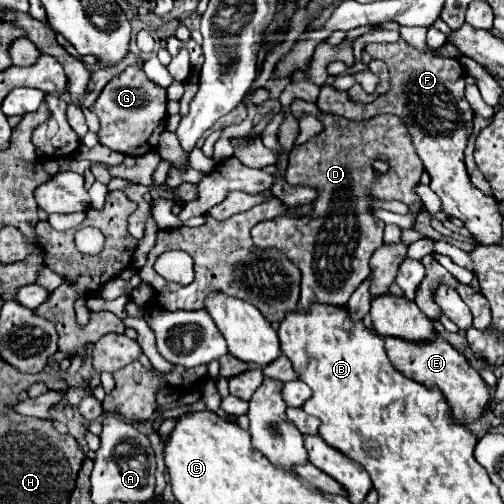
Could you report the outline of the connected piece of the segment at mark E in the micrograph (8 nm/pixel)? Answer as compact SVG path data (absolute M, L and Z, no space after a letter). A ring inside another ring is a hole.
M436 334L432 340L426 340L426 342L410 342L410 340L404 340L404 338L388 336L384 340L384 346L386 346L386 354L388 354L390 362L404 376L408 376L416 382L422 382L426 386L436 386L436 388L442 390L442 394L446 396L446 400L452 408L452 414L458 422L466 424L468 420L478 418L484 412L484 408L488 406L488 388L486 388L484 380L468 364L464 354L460 354L440 334Z

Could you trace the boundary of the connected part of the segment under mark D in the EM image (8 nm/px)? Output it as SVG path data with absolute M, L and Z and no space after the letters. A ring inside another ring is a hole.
M294 100L290 104L292 116L296 120L300 120L304 114L312 114L316 116L322 124L324 130L310 142L300 144L300 146L292 146L290 150L290 164L288 170L284 174L286 182L290 186L310 186L318 192L316 200L312 200L310 204L310 212L308 214L298 214L298 210L302 208L298 206L290 206L288 214L274 218L270 222L260 222L252 228L252 240L258 248L268 250L268 248L276 248L282 254L286 254L286 258L296 264L302 272L302 292L300 292L300 302L298 306L302 310L306 310L312 302L324 302L324 304L332 304L332 306L346 306L348 298L352 296L352 292L360 286L362 280L366 280L370 276L370 256L372 252L382 246L382 232L384 232L384 222L374 214L372 202L376 200L400 200L410 204L418 204L420 214L426 212L420 196L416 194L416 186L420 184L420 176L424 172L424 164L420 162L410 138L408 138L408 130L404 126L404 122L400 122L400 118L392 116L392 114L378 114L374 118L368 120L346 120L334 114L326 114L322 112L314 102L306 102L306 100ZM380 156L388 158L388 172L378 172L372 164L374 160L378 160Z

